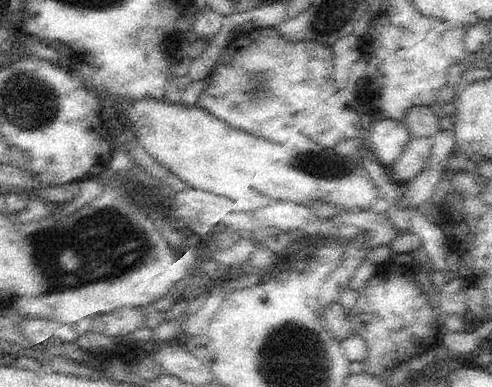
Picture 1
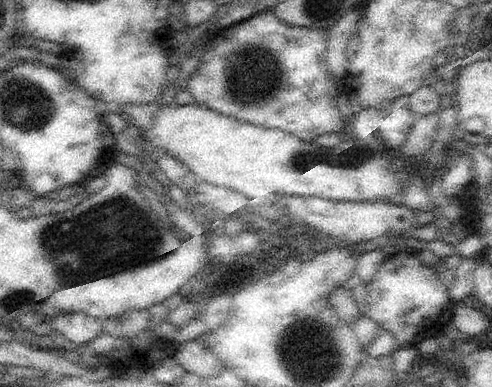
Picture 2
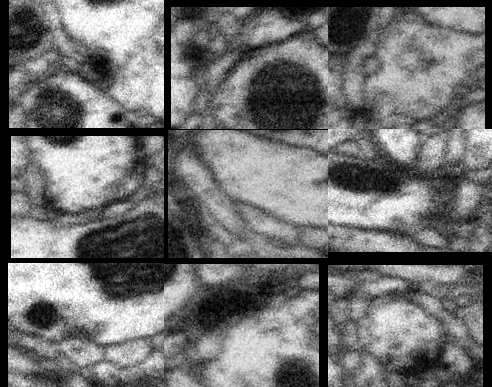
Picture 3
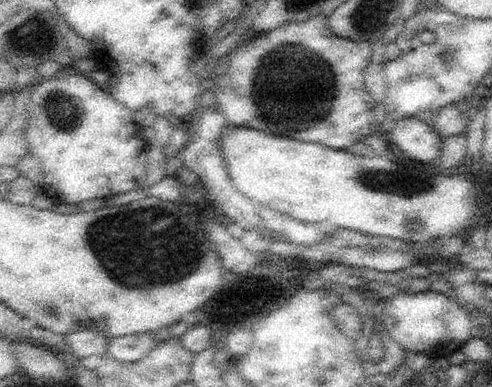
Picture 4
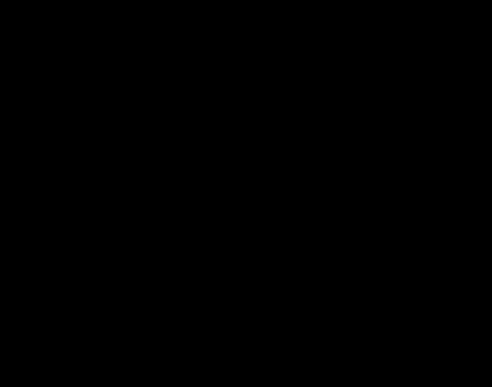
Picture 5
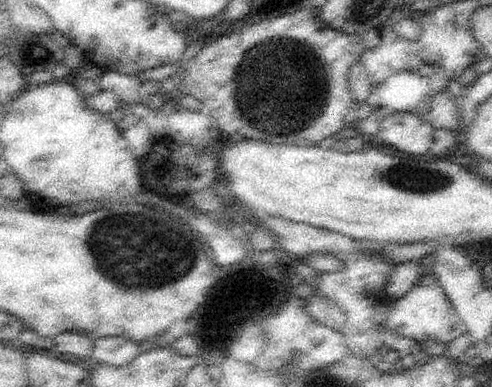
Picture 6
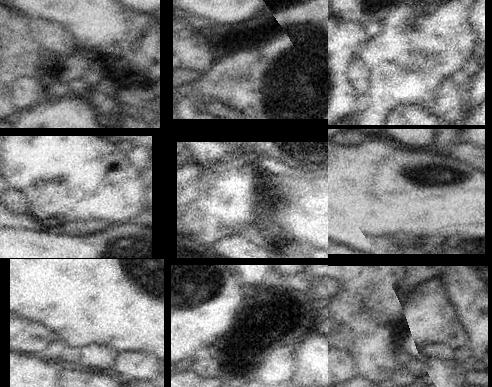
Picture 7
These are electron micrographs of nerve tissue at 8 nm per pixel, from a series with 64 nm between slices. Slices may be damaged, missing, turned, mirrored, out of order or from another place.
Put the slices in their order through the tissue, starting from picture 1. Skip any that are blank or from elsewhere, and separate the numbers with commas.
1, 2, 3, 4, 6, 7

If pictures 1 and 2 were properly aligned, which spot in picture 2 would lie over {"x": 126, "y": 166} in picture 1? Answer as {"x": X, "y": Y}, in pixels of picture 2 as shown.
{"x": 128, "y": 162}

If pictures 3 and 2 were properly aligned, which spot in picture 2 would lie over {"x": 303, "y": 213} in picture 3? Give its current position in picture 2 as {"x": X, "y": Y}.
{"x": 298, "y": 186}

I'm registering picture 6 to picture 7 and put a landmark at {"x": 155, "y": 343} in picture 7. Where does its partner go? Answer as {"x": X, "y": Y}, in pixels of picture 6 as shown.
{"x": 130, "y": 329}

